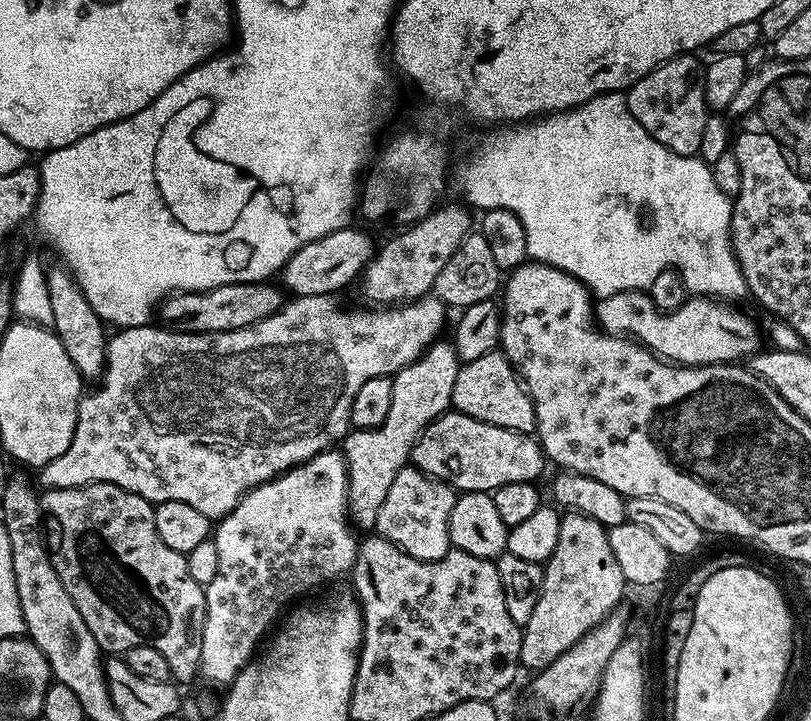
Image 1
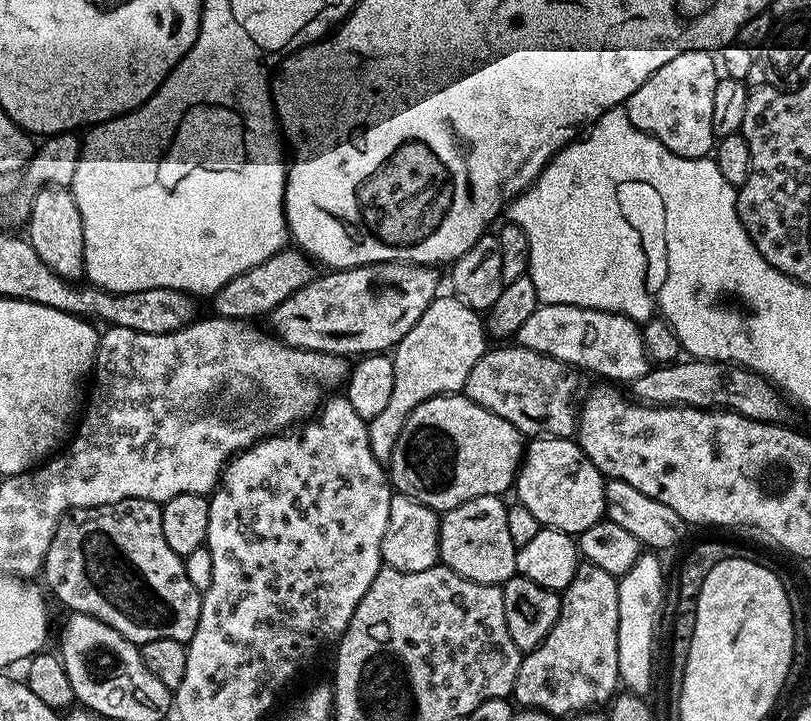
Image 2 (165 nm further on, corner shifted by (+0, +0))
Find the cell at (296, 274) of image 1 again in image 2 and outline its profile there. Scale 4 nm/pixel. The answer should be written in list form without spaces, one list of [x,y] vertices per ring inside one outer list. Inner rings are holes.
[[[285,248],[276,255],[272,255],[266,262],[236,275],[226,286],[212,293],[211,311],[217,316],[224,316],[227,320],[255,321],[255,316],[267,317],[291,294],[297,293],[302,286],[308,285],[315,279],[316,268],[311,257],[297,248]]]

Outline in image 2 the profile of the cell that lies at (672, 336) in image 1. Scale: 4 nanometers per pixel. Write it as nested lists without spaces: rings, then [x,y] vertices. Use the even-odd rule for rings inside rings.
[[[541,304],[534,314],[530,314],[530,318],[526,318],[526,323],[522,325],[522,330],[516,332],[514,340],[521,348],[540,352],[543,356],[561,360],[573,369],[593,372],[600,376],[596,378],[619,382],[624,386],[642,378],[650,367],[641,325],[617,312],[569,304]]]

